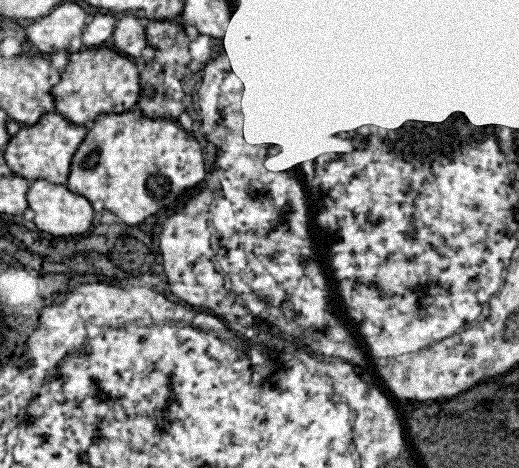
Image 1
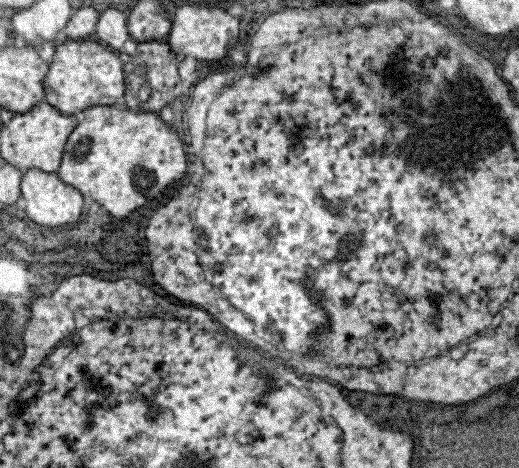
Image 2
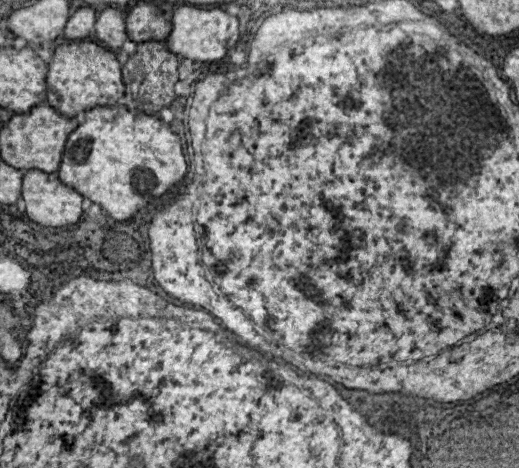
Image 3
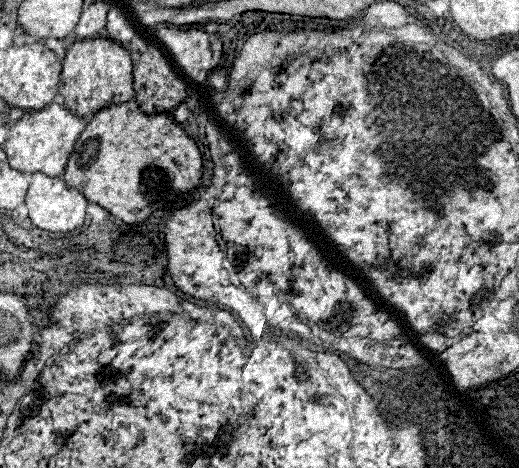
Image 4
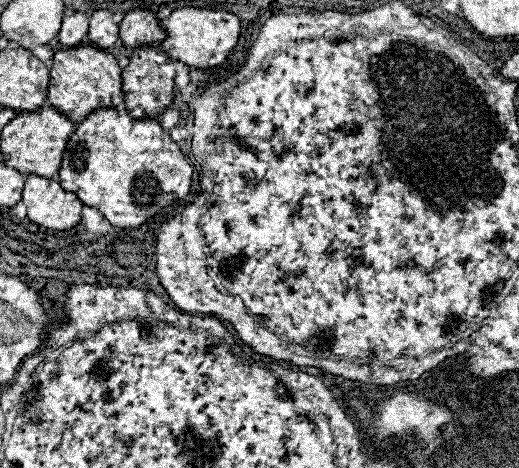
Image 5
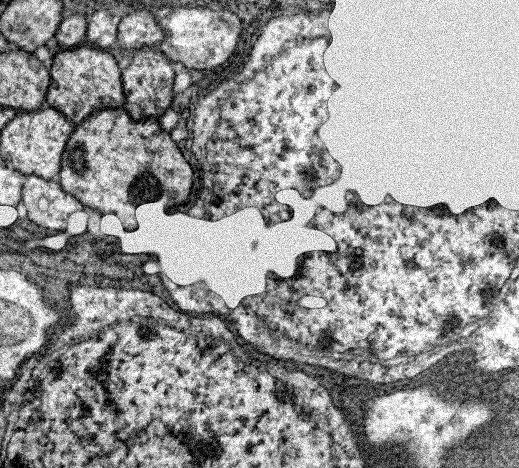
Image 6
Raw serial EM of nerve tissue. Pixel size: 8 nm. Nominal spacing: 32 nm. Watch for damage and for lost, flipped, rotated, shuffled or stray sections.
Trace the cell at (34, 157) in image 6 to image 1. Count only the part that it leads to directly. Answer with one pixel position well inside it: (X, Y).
(44, 152)

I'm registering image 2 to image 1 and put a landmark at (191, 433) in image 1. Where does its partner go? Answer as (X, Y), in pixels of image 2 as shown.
(181, 423)

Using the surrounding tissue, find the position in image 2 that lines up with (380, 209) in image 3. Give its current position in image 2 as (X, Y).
(380, 209)

